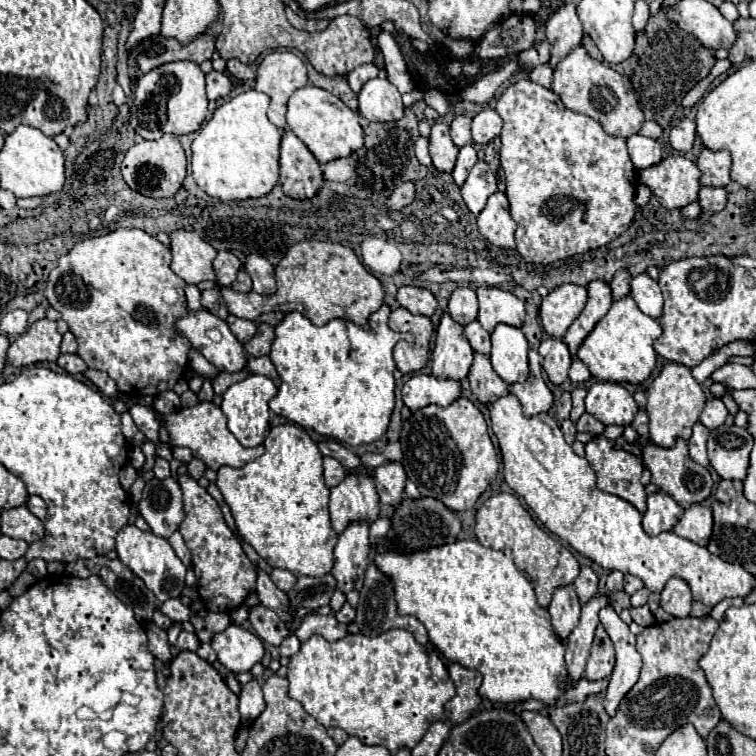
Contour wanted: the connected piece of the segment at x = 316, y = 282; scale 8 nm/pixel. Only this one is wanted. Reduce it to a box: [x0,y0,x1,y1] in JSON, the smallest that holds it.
[222,240,384,328]

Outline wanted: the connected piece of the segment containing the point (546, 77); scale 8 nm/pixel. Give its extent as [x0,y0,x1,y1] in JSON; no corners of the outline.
[530,62,553,88]

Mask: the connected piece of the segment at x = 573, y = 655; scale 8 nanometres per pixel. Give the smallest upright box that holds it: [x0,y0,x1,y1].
[566,594,610,680]

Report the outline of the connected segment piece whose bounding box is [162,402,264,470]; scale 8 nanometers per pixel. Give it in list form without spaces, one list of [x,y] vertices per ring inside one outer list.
[[[202,402],[192,408],[180,408],[178,412],[164,414],[162,418],[164,428],[168,430],[170,436],[170,446],[186,446],[192,450],[192,454],[200,460],[206,462],[210,470],[218,470],[222,466],[242,466],[250,460],[256,460],[258,456],[264,454],[264,446],[254,446],[254,448],[244,448],[234,434],[226,428],[226,418],[222,416],[222,410],[214,406],[212,402]]]

